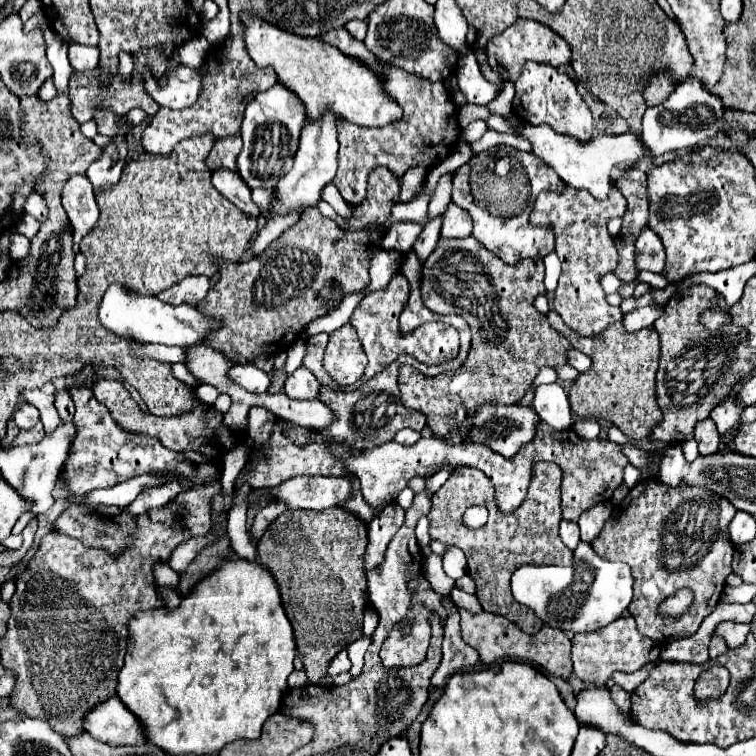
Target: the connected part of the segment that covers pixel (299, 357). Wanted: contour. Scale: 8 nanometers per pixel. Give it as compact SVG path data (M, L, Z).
M297 339L289 349L287 349L287 363L285 363L285 371L293 373L293 369L297 369L303 363L305 357L305 339Z

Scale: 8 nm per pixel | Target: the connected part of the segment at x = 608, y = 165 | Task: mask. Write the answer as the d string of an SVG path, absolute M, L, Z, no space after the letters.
M513 115L507 117L507 121L511 125L517 125L521 131L519 135L525 137L527 141L531 141L533 145L533 153L537 157L541 157L549 167L553 167L553 171L559 175L559 179L573 187L573 189L587 189L593 197L597 199L605 199L609 197L611 191L611 169L615 165L637 165L643 161L651 161L653 157L649 155L647 147L633 135L633 133L623 133L623 135L597 135L595 139L591 139L589 143L581 143L573 137L565 137L555 133L553 129L549 129L549 125L527 125L521 123L519 119L515 119Z

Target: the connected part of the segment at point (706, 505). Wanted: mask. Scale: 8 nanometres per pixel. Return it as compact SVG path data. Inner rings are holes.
M657 477L639 481L623 499L623 503L611 513L603 531L593 543L599 557L611 561L625 561L631 567L635 579L635 597L629 605L629 613L637 621L639 633L651 637L659 645L671 639L691 637L701 621L715 609L725 587L725 579L731 573L733 545L729 541L727 525L733 519L735 509L725 497L693 485L663 485ZM681 587L693 591L693 605L683 617L661 617L659 605L667 597L673 597Z

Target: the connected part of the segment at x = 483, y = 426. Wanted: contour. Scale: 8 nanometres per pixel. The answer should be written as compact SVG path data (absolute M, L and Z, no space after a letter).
M485 405L481 413L473 417L473 429L469 433L469 441L487 445L489 449L501 453L503 457L513 457L523 445L527 445L535 435L535 425L539 417L529 407L517 405Z

